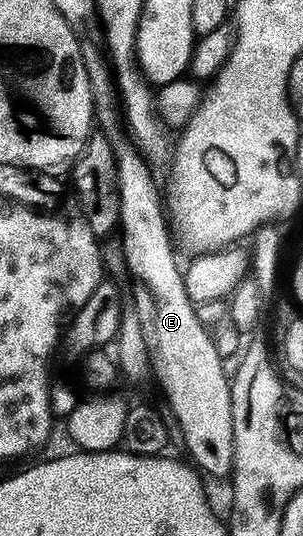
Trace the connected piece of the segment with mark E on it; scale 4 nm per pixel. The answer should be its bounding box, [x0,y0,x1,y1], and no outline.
[80,38,234,478]

